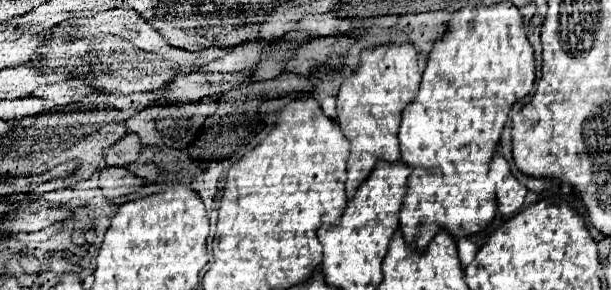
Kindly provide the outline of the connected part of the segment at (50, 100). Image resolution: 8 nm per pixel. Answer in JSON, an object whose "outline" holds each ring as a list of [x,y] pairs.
{"outline":[[[69,81],[56,83],[53,85],[41,86],[33,96],[44,98],[50,108],[60,105],[65,106],[72,103],[81,102],[83,97],[91,94],[93,88],[85,86],[85,84],[71,84]]]}

